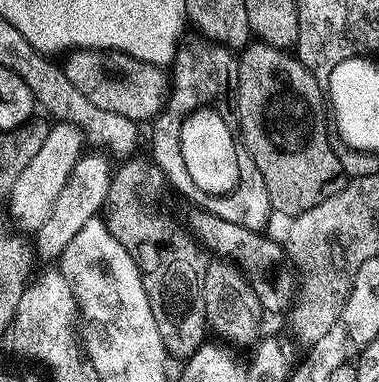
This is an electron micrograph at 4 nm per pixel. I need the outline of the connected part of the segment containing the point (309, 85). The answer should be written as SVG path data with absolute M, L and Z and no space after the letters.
M250 43L240 50L237 57L237 68L235 70L235 93L237 89L237 125L241 128L239 131L239 141L243 146L244 152L249 152L252 168L257 169L263 175L263 183L267 183L267 195L271 195L271 203L278 214L286 213L289 219L298 217L303 211L311 211L311 207L319 205L321 200L327 196L329 184L336 177L342 176L341 164L331 147L331 121L327 116L327 97L323 92L322 82L314 75L310 69L303 67L303 63L297 60L292 52L284 49L276 49L264 43Z

